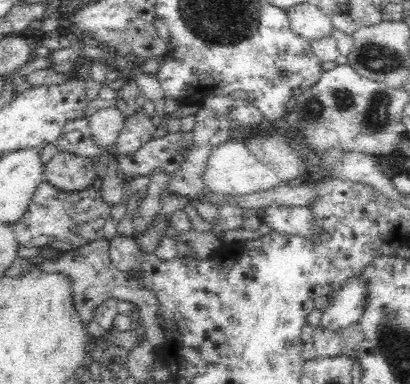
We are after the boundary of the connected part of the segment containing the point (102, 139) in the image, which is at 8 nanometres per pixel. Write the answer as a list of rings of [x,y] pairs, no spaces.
[[[116,106],[95,111],[88,117],[90,134],[94,143],[103,149],[115,144],[125,118]]]

